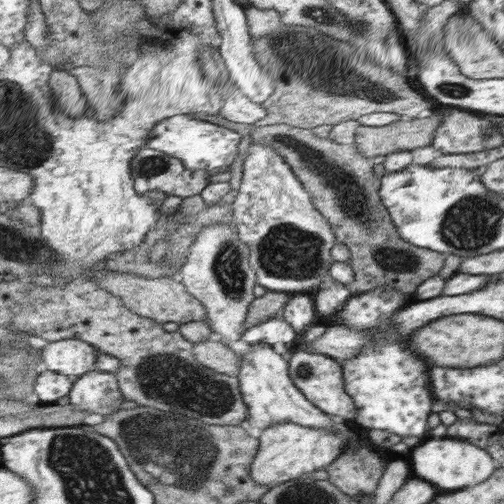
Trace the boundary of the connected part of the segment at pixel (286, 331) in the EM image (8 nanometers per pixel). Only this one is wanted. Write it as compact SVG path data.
M272 319L257 327L247 329L244 332L241 347L255 344L269 344L275 346L282 342L287 348L297 342L299 336L290 323L283 319Z

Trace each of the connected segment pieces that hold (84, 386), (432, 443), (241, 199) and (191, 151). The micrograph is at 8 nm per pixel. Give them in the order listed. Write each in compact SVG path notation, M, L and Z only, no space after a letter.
M99 369L77 379L68 396L75 408L102 414L119 410L125 399L117 375Z
M453 438L427 440L411 450L409 460L411 460L411 470L413 470L412 476L421 478L435 488L449 493L483 482L487 476L491 475L491 472L495 471L495 468L499 467L498 461L489 458L489 454L485 454L483 450L461 440L453 440Z
M251 143L242 168L241 185L231 203L234 215L232 221L238 227L243 242L251 249L250 264L258 276L258 285L269 291L307 294L313 288L327 289L334 284L336 280L330 272L335 265L332 251L339 242L329 220L317 209L313 203L313 195L307 191L292 166L287 164L283 155L273 146Z
M174 117L159 121L151 129L151 139L147 147L179 158L185 168L192 171L207 170L211 176L215 172L225 172L235 164L239 156L241 140L209 140L209 126L195 126L195 120L175 120Z

